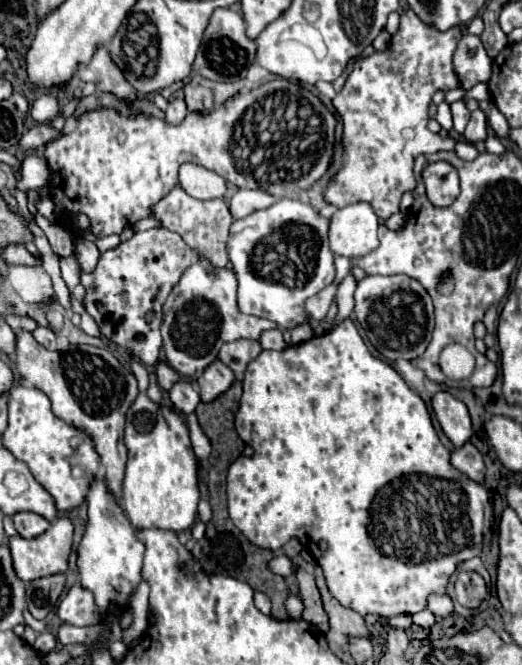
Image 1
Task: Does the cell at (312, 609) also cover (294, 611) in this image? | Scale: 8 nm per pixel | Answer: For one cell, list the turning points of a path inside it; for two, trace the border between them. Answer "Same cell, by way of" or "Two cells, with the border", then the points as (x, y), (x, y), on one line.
Two cells, with the border (296, 592), (299, 594), (299, 597), (303, 602), (303, 614), (301, 615), (301, 618)

